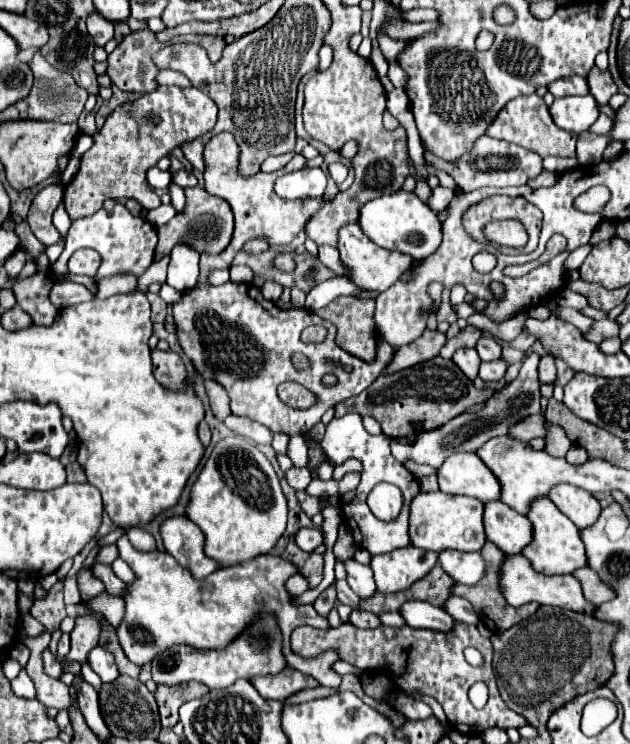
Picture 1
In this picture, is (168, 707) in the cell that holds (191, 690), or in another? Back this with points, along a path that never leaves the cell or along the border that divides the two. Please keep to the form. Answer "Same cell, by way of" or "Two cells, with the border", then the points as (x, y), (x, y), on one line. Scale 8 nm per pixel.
Same cell, by way of (177, 693)

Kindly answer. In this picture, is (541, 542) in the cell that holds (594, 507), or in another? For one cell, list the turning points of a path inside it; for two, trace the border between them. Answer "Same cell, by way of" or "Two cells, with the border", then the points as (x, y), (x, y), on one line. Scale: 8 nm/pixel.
Two cells, with the border (548, 495), (548, 498), (554, 502), (558, 510), (570, 518), (580, 530)

